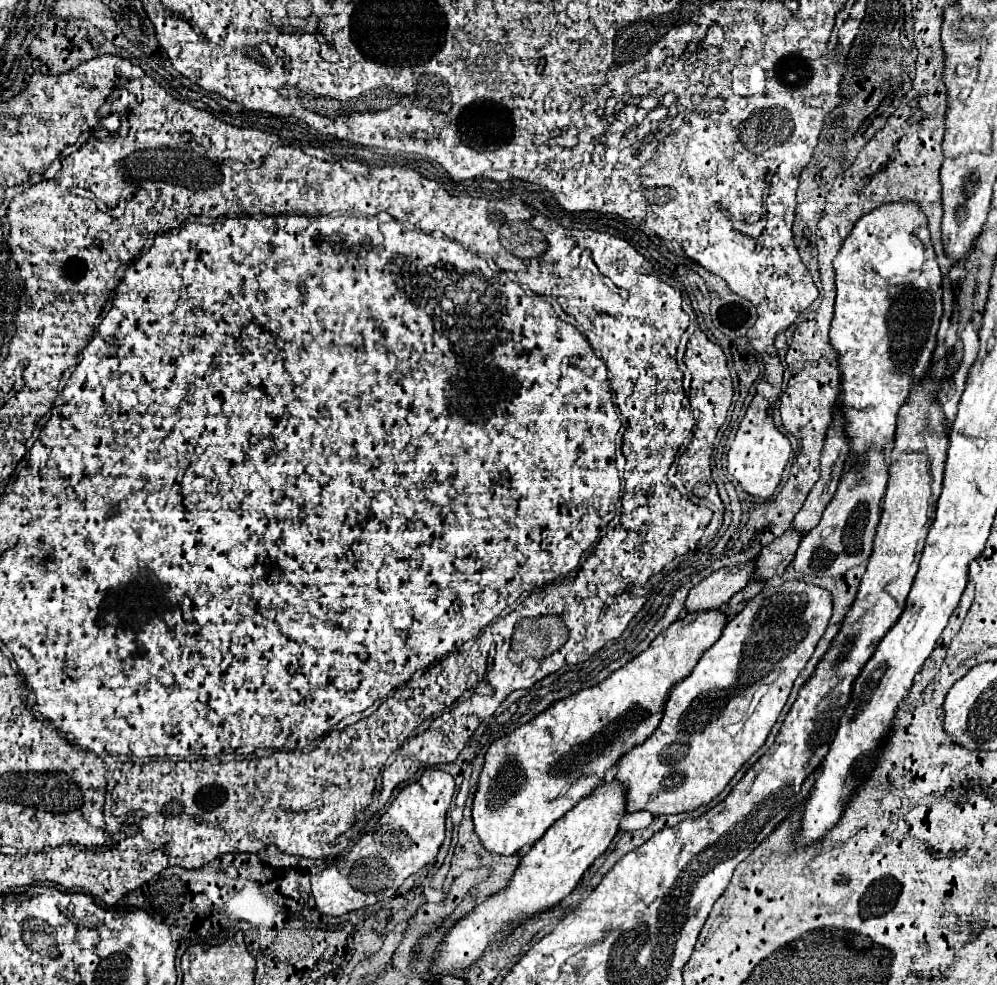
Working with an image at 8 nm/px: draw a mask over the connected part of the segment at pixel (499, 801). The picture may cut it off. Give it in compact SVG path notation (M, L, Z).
M701 610L685 614L685 618L675 620L667 630L663 630L645 652L619 668L599 686L581 690L565 700L555 702L533 722L513 730L509 736L495 740L485 756L481 782L473 800L475 832L481 838L483 846L491 854L523 854L547 832L547 828L555 820L565 816L565 812L569 812L581 798L589 796L589 792L603 782L605 772L625 752L653 734L663 716L667 692L673 688L673 684L689 676L701 654L723 634L727 622L729 616L721 610Z

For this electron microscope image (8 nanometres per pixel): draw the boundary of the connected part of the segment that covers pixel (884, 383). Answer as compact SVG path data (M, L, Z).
M913 202L881 204L879 208L861 216L855 222L851 234L843 240L833 266L837 274L837 298L829 338L841 354L841 402L847 420L845 436L851 446L851 460L857 462L863 460L869 446L889 446L893 442L897 412L909 396L913 382L919 380L929 368L937 344L939 320L943 314L943 274L931 246L927 216Z

